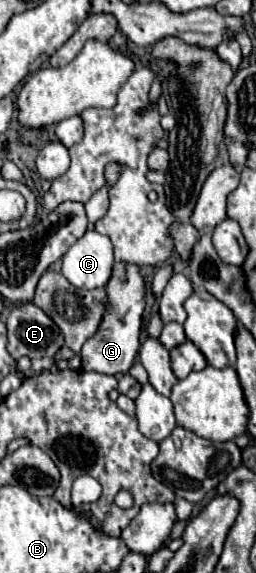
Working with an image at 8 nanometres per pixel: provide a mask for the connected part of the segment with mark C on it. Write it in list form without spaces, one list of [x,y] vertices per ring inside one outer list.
[[[89,229],[63,255],[63,275],[79,289],[103,287],[113,269],[113,245],[109,237]]]

